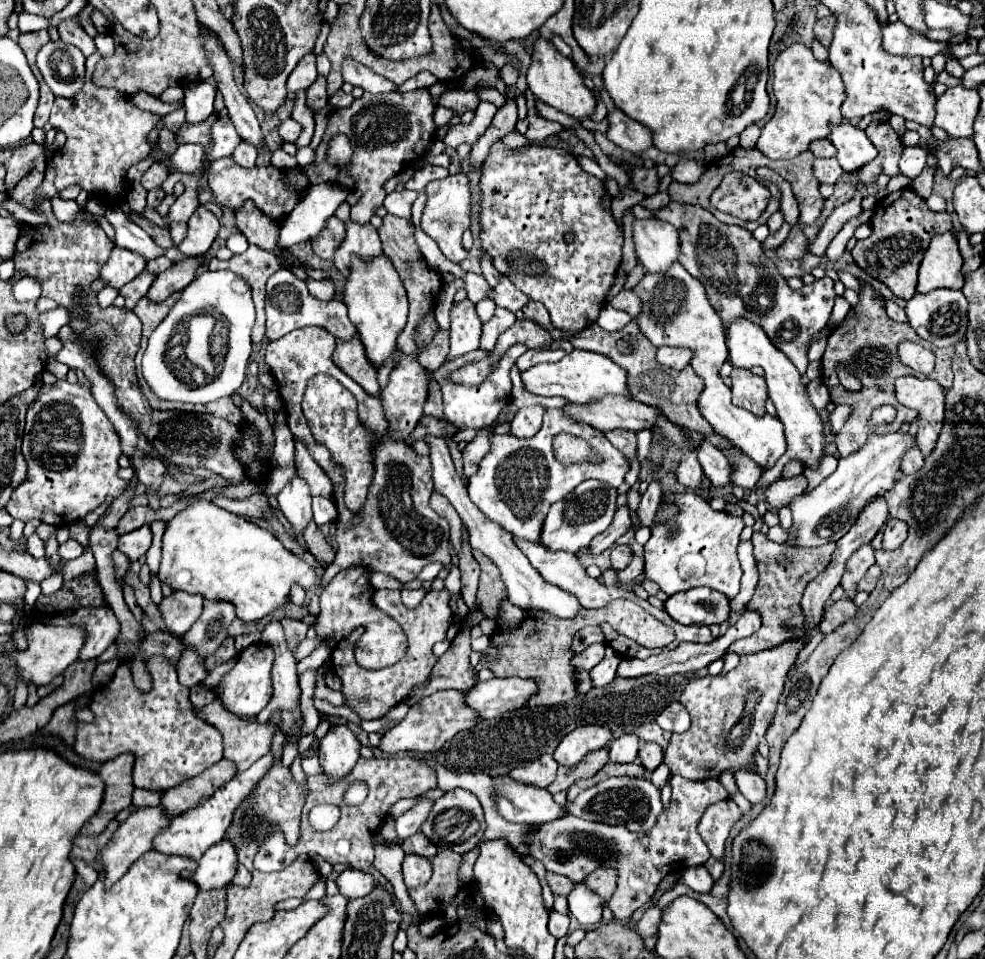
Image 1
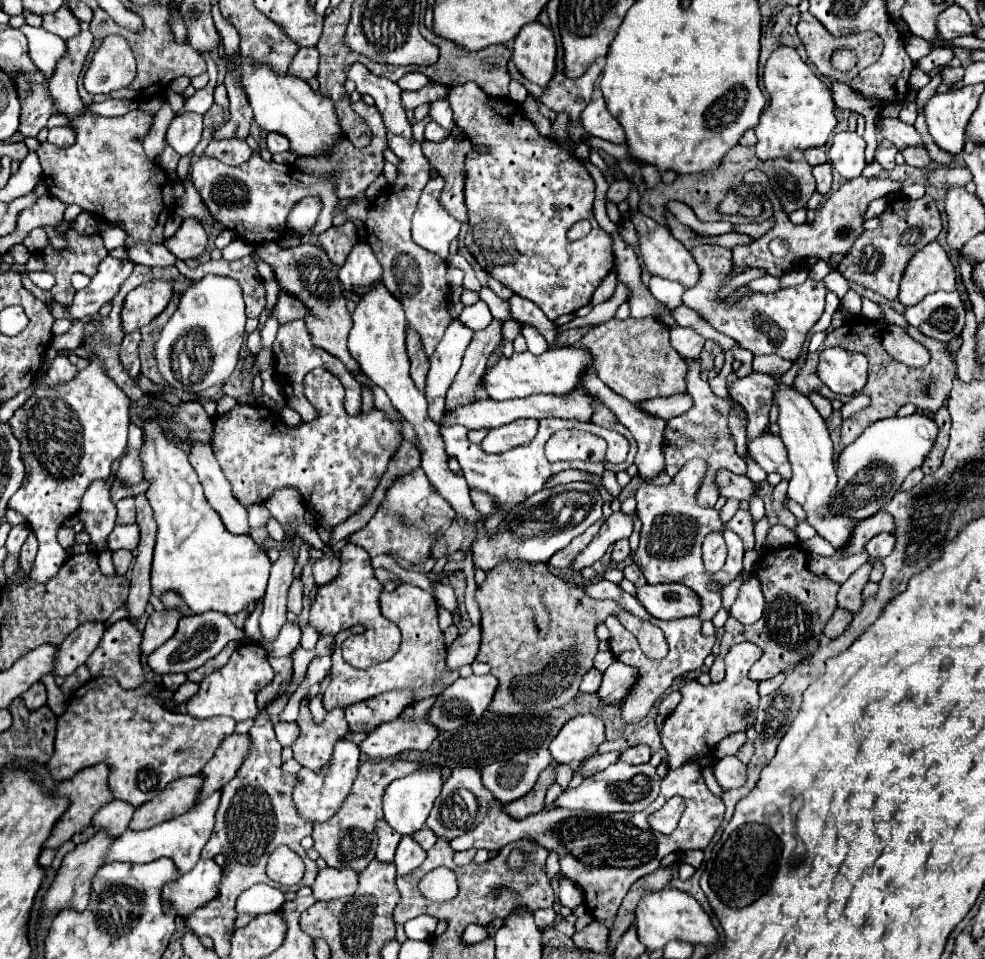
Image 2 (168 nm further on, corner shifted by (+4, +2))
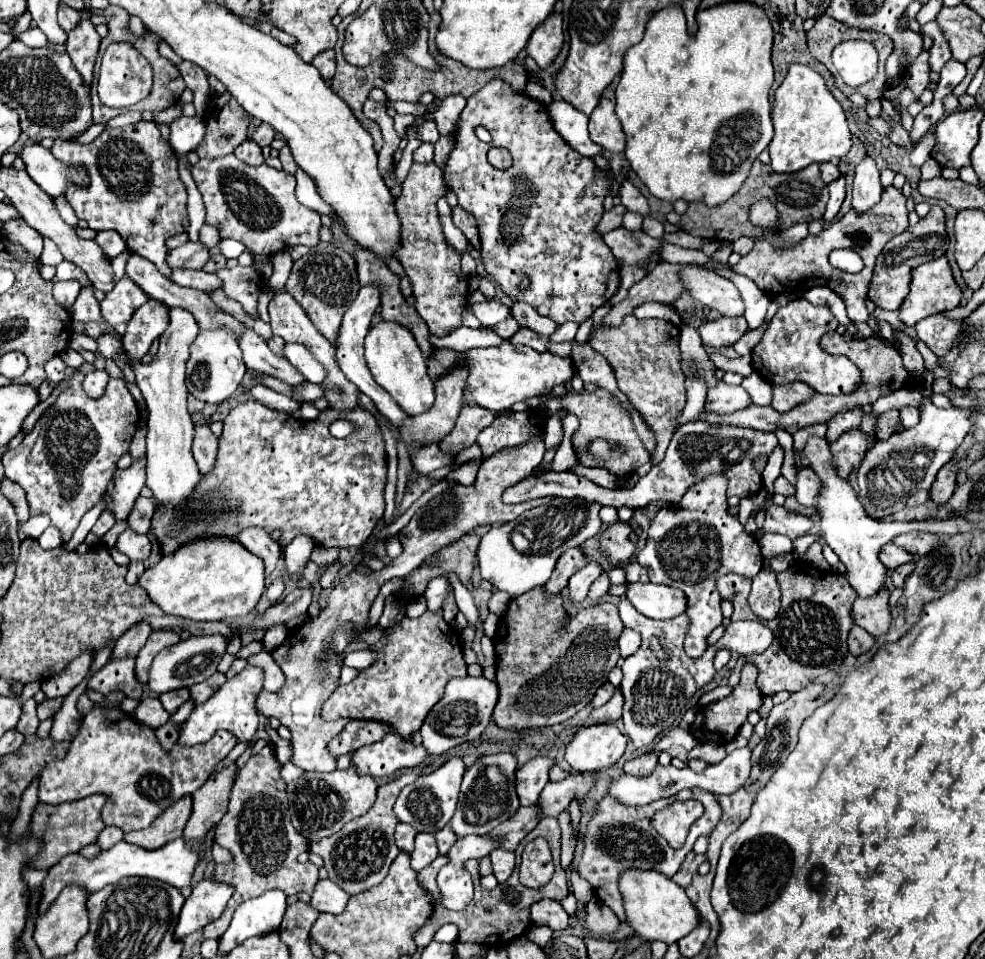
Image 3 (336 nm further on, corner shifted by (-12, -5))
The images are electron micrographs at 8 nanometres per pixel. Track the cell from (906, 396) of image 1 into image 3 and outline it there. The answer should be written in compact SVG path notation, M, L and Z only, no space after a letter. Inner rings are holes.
M948 462L936 476L932 488L930 488L930 500L936 502L936 504L944 504L954 488L956 488L956 470L958 470L958 462Z

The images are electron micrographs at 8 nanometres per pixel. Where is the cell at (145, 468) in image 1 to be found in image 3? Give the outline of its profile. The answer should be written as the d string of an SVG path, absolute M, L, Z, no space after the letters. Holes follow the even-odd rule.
M140 622L136 626L132 626L132 630L128 630L128 634L122 634L112 650L110 660L120 660L120 658L134 658L140 648L144 646L144 642L148 640L148 634L152 632L152 628L148 628L146 622Z

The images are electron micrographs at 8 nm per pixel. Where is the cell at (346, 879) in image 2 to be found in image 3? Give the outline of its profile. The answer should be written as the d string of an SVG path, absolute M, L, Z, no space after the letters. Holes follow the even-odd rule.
M318 880L312 896L310 896L310 906L316 908L318 912L330 912L330 914L340 914L348 902L350 894L346 894L338 884L332 880Z

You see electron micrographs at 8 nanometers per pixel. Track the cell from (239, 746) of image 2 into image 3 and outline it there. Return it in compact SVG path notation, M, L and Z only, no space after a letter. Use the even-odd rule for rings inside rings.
M230 764L216 776L212 776L200 790L192 794L192 814L184 828L184 840L196 842L206 836L206 832L224 816L224 810L228 808L230 788L236 780L238 768L236 764Z

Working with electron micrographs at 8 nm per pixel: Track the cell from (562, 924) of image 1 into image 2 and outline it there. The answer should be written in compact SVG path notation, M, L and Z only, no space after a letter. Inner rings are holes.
M540 909L540 911L534 911L534 919L536 919L536 925L540 929L544 929L544 927L554 923L556 913L554 913L554 909Z

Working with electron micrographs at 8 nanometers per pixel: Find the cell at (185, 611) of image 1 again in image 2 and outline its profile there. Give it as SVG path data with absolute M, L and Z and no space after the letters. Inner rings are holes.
M164 609L164 611L154 611L150 617L148 617L148 623L146 623L146 629L142 633L142 653L150 655L152 651L156 651L160 645L164 645L174 633L176 633L176 627L178 627L178 621L182 619L182 611L180 609Z

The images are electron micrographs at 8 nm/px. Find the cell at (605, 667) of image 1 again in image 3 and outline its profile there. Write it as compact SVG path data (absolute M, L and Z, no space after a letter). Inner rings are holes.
M606 682L604 686L600 686L600 688L598 688L598 692L594 694L594 698L592 698L592 702L590 702L590 704L592 704L594 708L598 708L598 706L604 706L604 704L606 704L606 702L612 698L614 690L616 690L616 688L614 688L610 682Z

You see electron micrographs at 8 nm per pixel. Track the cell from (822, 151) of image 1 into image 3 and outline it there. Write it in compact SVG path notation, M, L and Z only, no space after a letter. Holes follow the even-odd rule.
M824 162L824 164L820 164L820 172L822 172L822 180L826 182L826 184L830 184L832 180L836 180L840 174L838 174L838 168L836 168L836 164L832 164L832 162Z

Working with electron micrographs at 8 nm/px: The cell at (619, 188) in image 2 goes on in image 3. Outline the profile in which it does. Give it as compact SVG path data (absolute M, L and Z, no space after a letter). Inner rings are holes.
M614 206L610 212L606 212L604 216L602 216L602 220L600 220L600 224L596 226L596 232L600 234L600 236L604 236L606 232L610 232L610 230L616 230L616 228L620 228L620 224L622 224L622 216L624 216L624 206Z

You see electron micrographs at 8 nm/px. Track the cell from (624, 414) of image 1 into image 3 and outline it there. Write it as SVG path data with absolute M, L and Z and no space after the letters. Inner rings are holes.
M720 380L716 386L708 388L706 410L712 410L716 414L730 414L750 404L752 404L752 398L742 386L730 386Z

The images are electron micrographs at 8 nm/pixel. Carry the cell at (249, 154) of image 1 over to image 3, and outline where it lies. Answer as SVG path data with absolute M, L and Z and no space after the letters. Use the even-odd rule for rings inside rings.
M246 140L246 142L242 142L238 148L236 148L236 152L234 152L240 160L244 160L244 162L248 162L248 164L252 164L252 166L260 166L262 162L264 162L264 158L262 158L262 148L254 142L254 140Z

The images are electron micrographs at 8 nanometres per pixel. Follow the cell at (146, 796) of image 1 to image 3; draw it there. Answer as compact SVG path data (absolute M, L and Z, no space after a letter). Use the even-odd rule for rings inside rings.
M106 826L106 828L100 832L96 844L100 846L100 850L108 850L108 848L112 848L116 842L120 842L122 836L124 836L124 832L122 832L120 828L116 828L116 826Z

